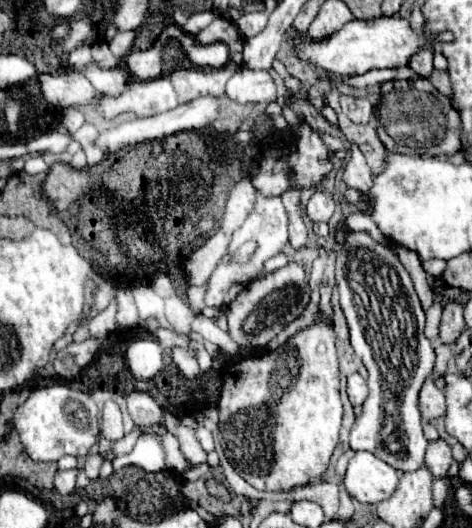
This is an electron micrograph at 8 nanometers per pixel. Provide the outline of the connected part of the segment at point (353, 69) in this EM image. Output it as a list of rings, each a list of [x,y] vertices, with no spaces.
[[[377,17],[369,21],[353,19],[351,23],[345,23],[335,35],[329,35],[327,39],[311,41],[307,35],[301,35],[295,27],[287,31],[289,41],[297,47],[297,57],[303,63],[315,65],[325,69],[327,73],[349,77],[355,73],[365,73],[369,69],[387,69],[387,67],[399,67],[407,65],[409,57],[421,47],[429,45],[427,37],[423,33],[415,33],[411,23],[401,17]]]

